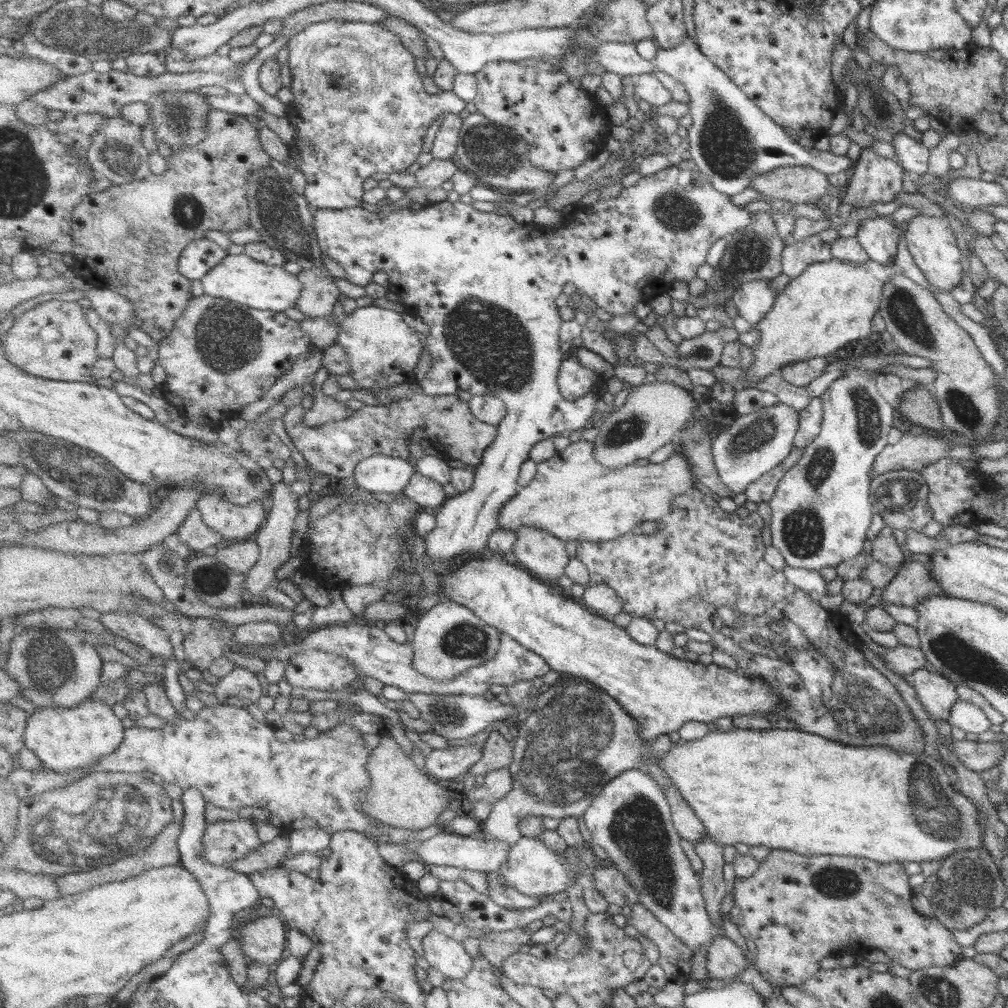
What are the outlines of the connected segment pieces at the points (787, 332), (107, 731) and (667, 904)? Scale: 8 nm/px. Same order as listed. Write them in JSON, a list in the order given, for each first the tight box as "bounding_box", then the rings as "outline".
[{"bounding_box":[743,258,898,389],"outline":[[[835,258],[830,262],[816,262],[808,265],[796,278],[790,279],[789,284],[777,293],[772,308],[765,317],[754,326],[760,331],[758,345],[752,347],[754,363],[750,369],[746,369],[743,376],[744,389],[754,388],[754,384],[763,381],[772,372],[778,372],[778,368],[785,364],[800,362],[814,357],[826,357],[839,348],[842,348],[854,340],[865,339],[873,330],[872,318],[880,308],[883,286],[890,280],[893,274],[898,272],[897,266],[882,265],[870,259],[868,264],[844,264]]]},{"bounding_box":[26,696,127,773],"outline":[[[92,696],[74,708],[48,707],[29,715],[26,745],[59,773],[92,765],[99,769],[102,758],[116,753],[125,742],[127,730],[122,720],[112,706]]]},{"bounding_box":[584,768,724,952],"outline":[[[634,768],[622,773],[620,777],[611,780],[602,794],[595,798],[584,818],[592,832],[593,840],[608,853],[607,864],[622,870],[639,892],[641,903],[650,907],[658,918],[670,927],[694,952],[713,938],[724,936],[723,926],[718,930],[714,926],[709,913],[704,908],[704,899],[700,894],[700,878],[694,874],[692,862],[682,848],[681,831],[673,821],[673,808],[667,794],[662,792],[660,783],[640,768]]]}]

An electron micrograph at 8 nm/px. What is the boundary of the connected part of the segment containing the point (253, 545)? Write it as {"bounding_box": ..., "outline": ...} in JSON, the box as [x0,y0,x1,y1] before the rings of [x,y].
{"bounding_box":[212,537,261,575],"outline":[[[255,537],[248,541],[232,542],[227,547],[212,552],[226,566],[245,575],[248,575],[261,559],[261,546]]]}

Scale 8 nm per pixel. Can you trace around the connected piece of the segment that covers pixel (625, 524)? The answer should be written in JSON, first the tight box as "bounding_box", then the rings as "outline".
{"bounding_box":[501,439,698,542],"outline":[[[581,439],[566,450],[558,451],[551,460],[539,463],[536,477],[502,509],[501,527],[518,532],[526,525],[533,526],[549,530],[566,542],[613,541],[632,533],[636,526],[648,520],[662,522],[673,511],[675,498],[681,494],[694,494],[698,485],[691,460],[684,453],[673,454],[663,463],[650,463],[645,466],[633,464],[614,470],[599,462],[596,451],[593,442]]]}

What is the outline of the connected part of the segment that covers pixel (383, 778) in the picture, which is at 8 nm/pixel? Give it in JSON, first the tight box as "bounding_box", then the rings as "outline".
{"bounding_box":[362,733,457,830],"outline":[[[389,733],[383,734],[379,746],[372,750],[368,768],[373,783],[371,791],[362,796],[362,810],[386,825],[424,830],[439,824],[439,816],[448,808],[457,806],[456,789],[436,780],[426,770],[420,770],[417,762],[402,750],[400,742]]]}

